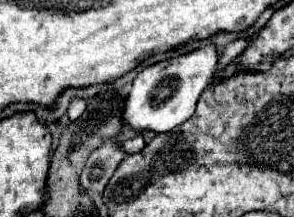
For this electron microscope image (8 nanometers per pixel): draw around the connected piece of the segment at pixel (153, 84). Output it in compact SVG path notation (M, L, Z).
M207 44L191 54L183 54L177 58L169 58L163 62L157 62L145 70L141 70L131 86L131 92L125 100L123 108L123 124L137 132L169 132L175 126L189 120L195 112L197 100L201 92L211 84L211 76L217 68L217 50L213 44Z

